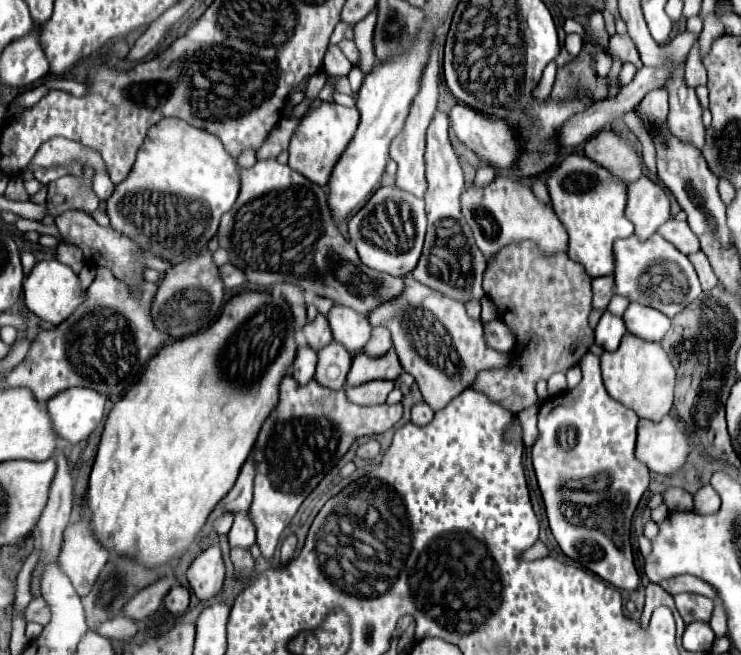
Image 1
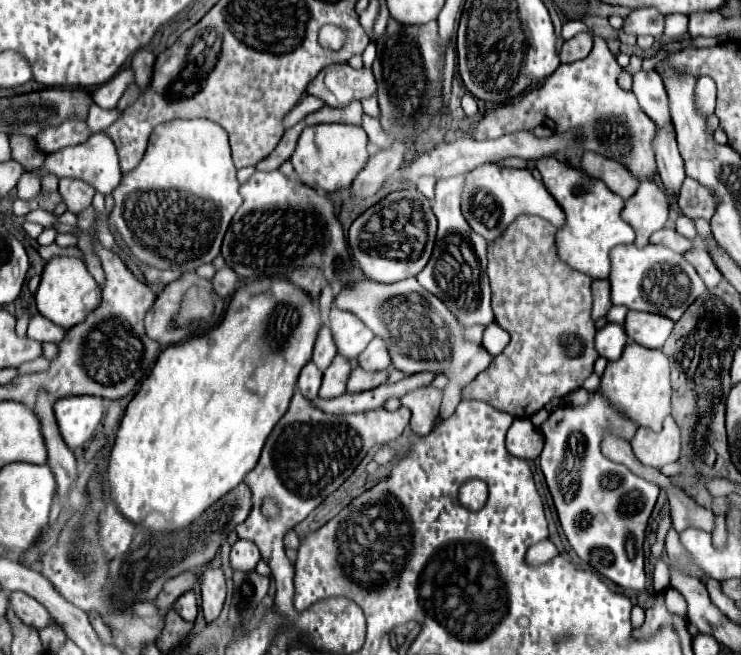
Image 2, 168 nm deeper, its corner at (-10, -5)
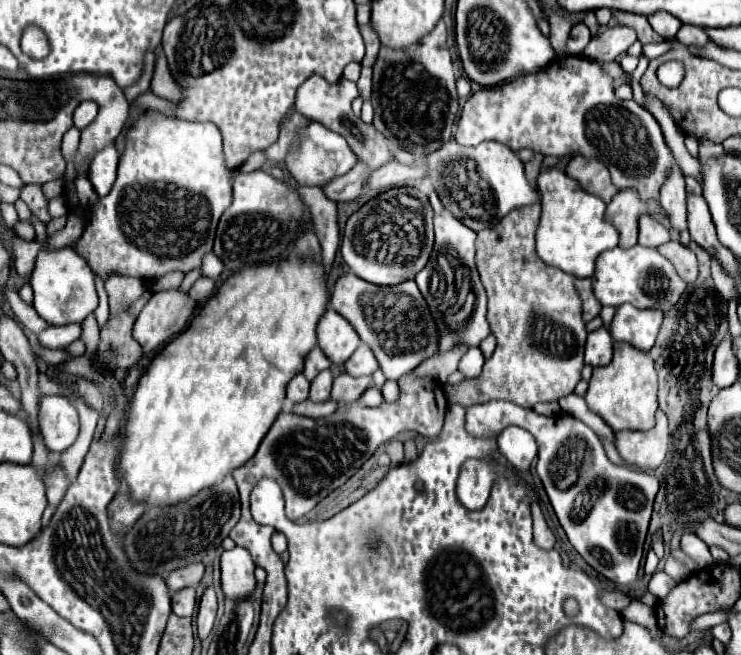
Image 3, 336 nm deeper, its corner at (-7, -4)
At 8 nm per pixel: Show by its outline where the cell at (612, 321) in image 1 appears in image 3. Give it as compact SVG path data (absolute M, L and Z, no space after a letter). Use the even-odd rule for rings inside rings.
M606 328L588 334L584 362L590 366L606 366L612 360L612 338Z

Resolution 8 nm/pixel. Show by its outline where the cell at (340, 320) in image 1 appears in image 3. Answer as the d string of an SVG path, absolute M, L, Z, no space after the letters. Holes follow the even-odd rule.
M328 308L318 324L318 346L324 350L326 358L332 364L344 364L360 344L350 322Z

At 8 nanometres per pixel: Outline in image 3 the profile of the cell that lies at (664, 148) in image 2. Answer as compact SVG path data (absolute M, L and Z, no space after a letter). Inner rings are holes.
M676 166L672 174L668 176L668 182L664 182L660 192L660 204L666 210L670 224L674 230L682 232L686 230L686 190L684 190L684 176L680 168Z

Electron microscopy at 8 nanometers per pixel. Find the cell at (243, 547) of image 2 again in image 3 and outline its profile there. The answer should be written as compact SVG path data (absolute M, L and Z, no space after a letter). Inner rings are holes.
M234 546L232 550L226 550L220 560L224 596L230 600L250 598L256 586L254 568L256 566L252 562L252 556L246 552L246 548Z

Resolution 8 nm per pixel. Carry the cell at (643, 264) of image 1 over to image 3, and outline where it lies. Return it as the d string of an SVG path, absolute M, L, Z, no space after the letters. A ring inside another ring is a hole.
M640 244L632 248L612 248L604 250L596 258L596 268L592 276L592 292L602 306L620 306L630 302L636 308L660 308L670 310L678 302L680 294L686 290L686 282L680 282L672 264L658 254L654 248L644 248Z

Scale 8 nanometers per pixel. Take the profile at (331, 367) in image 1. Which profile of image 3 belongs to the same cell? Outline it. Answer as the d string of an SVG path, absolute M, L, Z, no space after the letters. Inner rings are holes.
M330 370L320 372L320 374L312 380L312 384L310 384L310 396L308 396L308 400L312 400L312 402L326 402L326 400L330 398L332 380L334 380L334 376L330 374Z

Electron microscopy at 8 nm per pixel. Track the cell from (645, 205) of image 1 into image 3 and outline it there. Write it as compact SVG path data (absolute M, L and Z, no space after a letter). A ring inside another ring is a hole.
M620 190L606 206L604 220L610 222L620 234L620 248L630 248L638 240L638 216L648 212L648 206L636 198L632 190Z

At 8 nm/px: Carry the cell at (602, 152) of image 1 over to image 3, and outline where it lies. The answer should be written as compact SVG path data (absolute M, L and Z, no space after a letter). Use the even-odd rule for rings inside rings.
M572 156L572 160L566 166L566 174L574 178L580 184L580 188L584 188L588 194L604 198L604 202L612 200L612 194L618 192L618 188L612 186L608 168L602 162Z

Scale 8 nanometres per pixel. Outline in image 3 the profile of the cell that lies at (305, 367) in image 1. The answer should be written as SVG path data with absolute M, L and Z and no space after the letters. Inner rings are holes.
M298 374L294 376L288 386L286 386L286 398L290 402L302 402L308 398L308 392L310 392L310 382L304 378L304 374Z

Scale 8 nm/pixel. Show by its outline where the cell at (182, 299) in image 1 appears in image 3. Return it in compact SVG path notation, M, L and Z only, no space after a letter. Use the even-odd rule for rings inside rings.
M180 290L156 292L134 324L134 338L144 348L144 354L156 352L170 338L180 334L188 326L194 306L196 302Z

